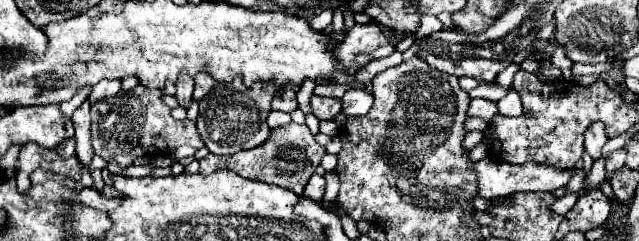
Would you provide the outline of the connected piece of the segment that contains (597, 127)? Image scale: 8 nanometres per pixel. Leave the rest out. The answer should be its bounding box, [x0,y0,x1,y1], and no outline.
[585,122,607,160]

